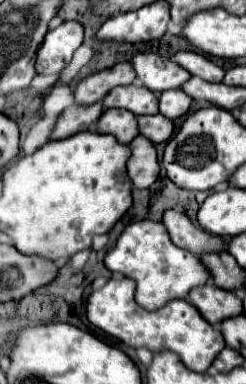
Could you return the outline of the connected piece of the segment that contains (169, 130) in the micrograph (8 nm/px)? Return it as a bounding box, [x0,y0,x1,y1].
[137,114,175,144]

